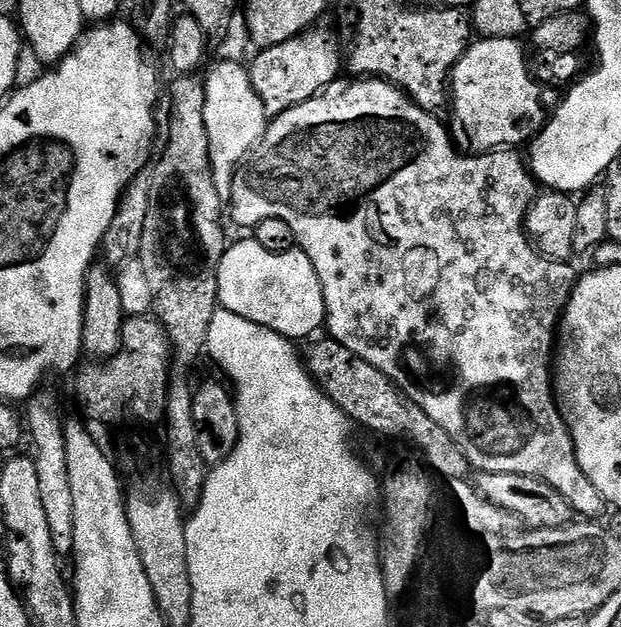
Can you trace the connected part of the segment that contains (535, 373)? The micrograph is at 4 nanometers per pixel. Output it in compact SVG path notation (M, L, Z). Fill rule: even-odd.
M365 77L362 79L340 79L334 81L327 86L323 92L317 94L313 99L309 99L305 103L301 103L297 107L287 109L279 117L274 118L268 124L267 130L263 138L251 150L251 154L243 160L243 164L239 166L239 170L235 172L235 178L231 184L231 195L229 198L229 217L232 217L241 228L250 230L262 223L265 219L284 220L285 223L292 228L295 236L295 244L302 249L303 254L313 263L313 267L317 271L317 279L321 279L321 291L325 295L325 307L327 308L327 319L325 329L334 340L341 342L345 347L349 347L349 351L353 351L355 357L365 359L365 363L369 363L376 369L379 365L383 365L385 369L391 369L391 365L395 365L395 357L399 357L399 349L403 349L403 345L411 345L411 341L419 341L420 345L427 345L427 341L431 341L431 349L435 349L435 357L439 357L439 361L443 361L443 357L451 357L451 361L455 361L455 365L459 365L459 369L463 369L463 389L455 389L455 393L451 393L451 397L419 397L419 406L431 416L444 431L452 437L459 449L468 459L472 466L476 465L476 470L485 473L520 473L521 475L533 475L537 479L541 479L545 483L549 483L557 491L561 491L561 495L565 495L565 499L571 504L572 510L580 518L583 519L599 519L605 510L605 502L601 491L597 491L597 487L593 487L593 483L589 481L585 474L581 471L581 467L577 463L577 455L575 454L575 444L571 438L571 431L567 427L567 418L563 412L559 410L559 403L555 396L553 388L553 350L557 345L557 330L563 311L567 307L567 301L571 297L571 292L575 290L575 282L577 273L574 273L572 267L565 261L551 261L547 257L540 255L535 246L531 244L531 238L527 236L525 222L527 220L527 212L531 204L535 202L537 196L537 182L531 176L531 171L526 160L523 161L518 157L518 152L508 151L507 149L496 149L494 151L484 152L482 155L471 155L475 157L466 157L463 153L455 150L455 145L451 142L451 133L443 126L444 122L436 117L434 113L429 111L421 111L421 107L417 107L417 103L411 100L403 90L391 85L387 81L380 81L373 77ZM487 389L495 389L495 405L491 405L491 393L487 393ZM463 405L475 405L475 409L467 409L467 413L471 413L471 417L459 417L459 409L463 409Z

